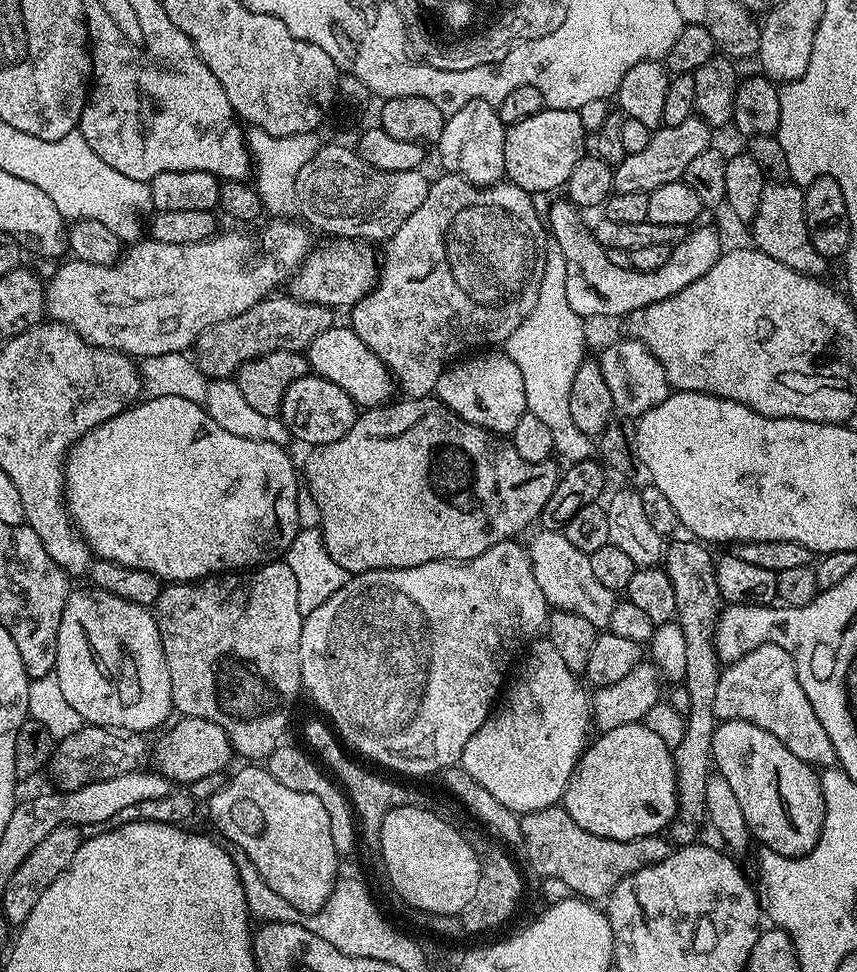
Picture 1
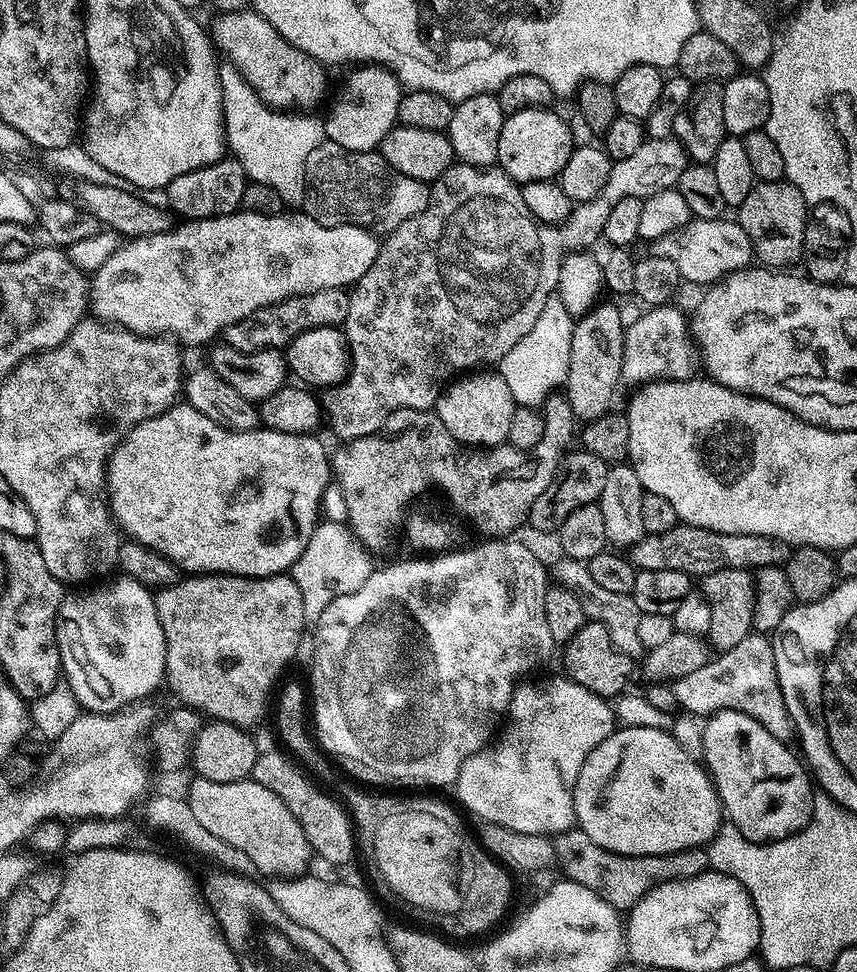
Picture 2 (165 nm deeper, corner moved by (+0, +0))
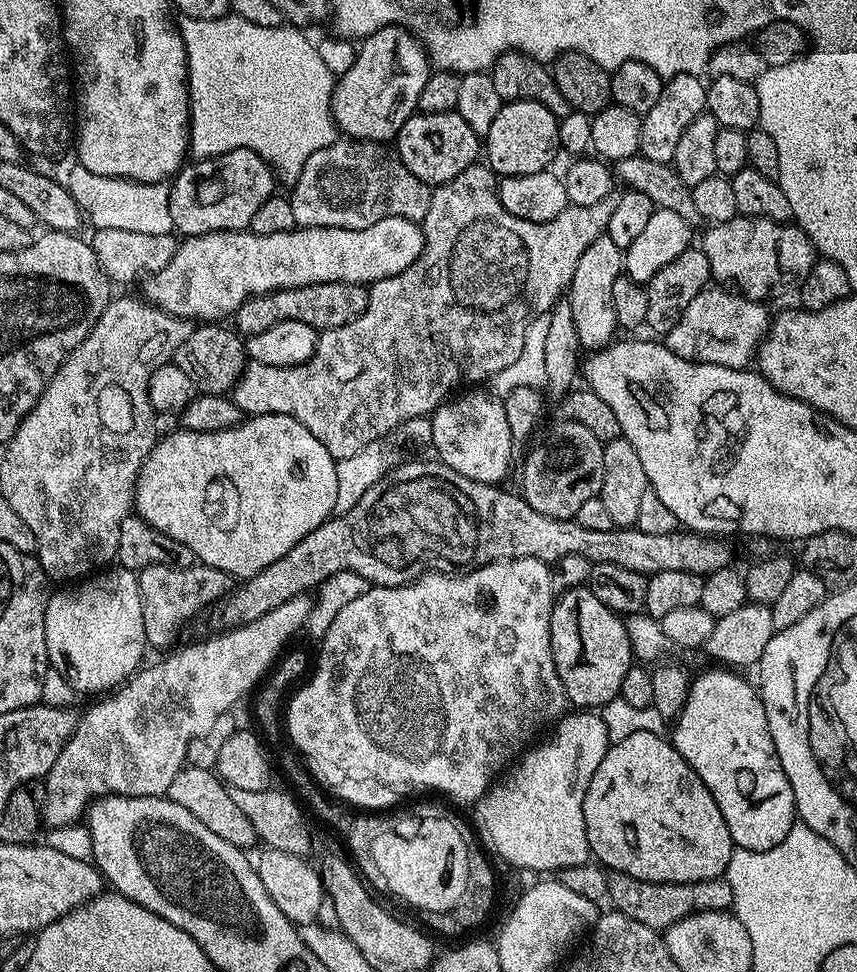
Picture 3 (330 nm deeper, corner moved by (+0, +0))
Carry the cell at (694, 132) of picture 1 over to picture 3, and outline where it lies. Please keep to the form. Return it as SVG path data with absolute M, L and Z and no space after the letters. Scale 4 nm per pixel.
M480 162L462 170L462 174L450 178L450 182L435 185L432 188L430 210L426 210L426 218L422 221L424 249L419 258L410 266L406 266L402 274L394 274L374 282L368 288L366 310L362 310L358 318L342 326L323 329L316 337L314 354L306 362L298 366L262 366L251 362L245 363L244 372L236 379L236 385L230 393L231 400L240 407L241 413L249 417L265 416L268 412L292 416L298 422L302 422L302 426L306 426L306 430L310 430L310 434L314 434L314 438L318 438L322 446L326 446L333 460L338 461L342 458L350 458L350 454L358 454L358 450L362 450L362 446L370 446L370 442L387 437L395 428L397 431L403 426L407 420L435 412L461 386L476 386L479 385L476 384L479 380L491 381L492 376L498 374L498 370L506 370L506 366L510 366L510 362L514 362L514 358L522 354L522 342L526 342L526 330L530 322L551 312L557 300L565 295L569 282L574 278L574 266L578 266L578 258L582 250L586 250L586 246L590 246L594 238L607 233L610 214L614 214L616 196L607 196L602 202L594 202L594 206L573 204L562 210L562 214L558 214L553 220L539 221L535 218L525 218L515 211L504 208L500 195L496 193L496 185L497 181L494 179L492 169Z

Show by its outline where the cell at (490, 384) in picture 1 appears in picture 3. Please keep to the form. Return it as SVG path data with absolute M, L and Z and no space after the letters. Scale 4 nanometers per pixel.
M480 390L461 391L431 413L430 444L436 447L435 455L440 463L450 466L450 470L458 470L467 480L499 485L508 476L514 447L510 425L506 422L506 406L497 393L476 391Z

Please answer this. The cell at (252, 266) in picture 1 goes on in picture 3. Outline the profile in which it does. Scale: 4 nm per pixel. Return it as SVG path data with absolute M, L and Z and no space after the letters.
M382 218L374 226L358 230L349 228L301 228L299 226L282 234L255 234L251 230L239 232L211 232L190 236L179 241L176 253L166 266L153 272L143 281L143 299L149 304L193 322L224 322L235 317L249 296L261 296L287 288L301 288L322 282L350 282L371 286L387 276L402 274L422 254L424 229L417 221L406 218Z

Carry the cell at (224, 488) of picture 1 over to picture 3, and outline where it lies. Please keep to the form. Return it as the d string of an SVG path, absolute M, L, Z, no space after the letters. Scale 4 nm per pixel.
M268 412L217 432L179 431L161 435L145 458L136 479L134 512L154 530L182 542L199 563L222 570L229 578L257 576L336 512L336 461L292 416Z

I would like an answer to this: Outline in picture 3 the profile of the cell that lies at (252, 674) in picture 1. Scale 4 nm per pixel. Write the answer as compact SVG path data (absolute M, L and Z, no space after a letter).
M199 562L190 568L150 566L139 569L140 593L142 594L142 626L144 638L156 648L171 649L177 643L176 631L195 614L199 608L207 609L229 591L230 578L217 568Z

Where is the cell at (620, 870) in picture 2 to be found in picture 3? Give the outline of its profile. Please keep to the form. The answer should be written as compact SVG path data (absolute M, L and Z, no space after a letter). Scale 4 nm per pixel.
M612 872L608 877L608 896L616 903L613 904L615 911L634 918L634 922L642 922L642 926L657 930L667 930L674 926L674 922L693 916L696 912L723 912L732 906L732 891L724 878L689 884L663 884L642 882L621 872Z

